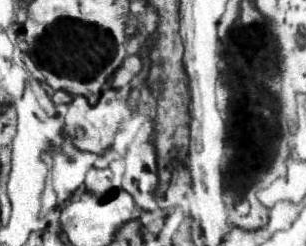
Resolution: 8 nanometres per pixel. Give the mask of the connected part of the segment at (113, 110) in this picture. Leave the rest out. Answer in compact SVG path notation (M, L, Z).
M106 88L106 92L102 92L102 96L100 96L96 106L90 106L84 96L74 96L72 102L68 104L68 112L66 112L66 120L64 120L64 136L78 150L102 154L112 144L114 134L118 130L118 124L124 118L130 118L130 116L132 116L132 108L126 106L126 100L122 100L118 96L118 92L112 90L112 88Z

